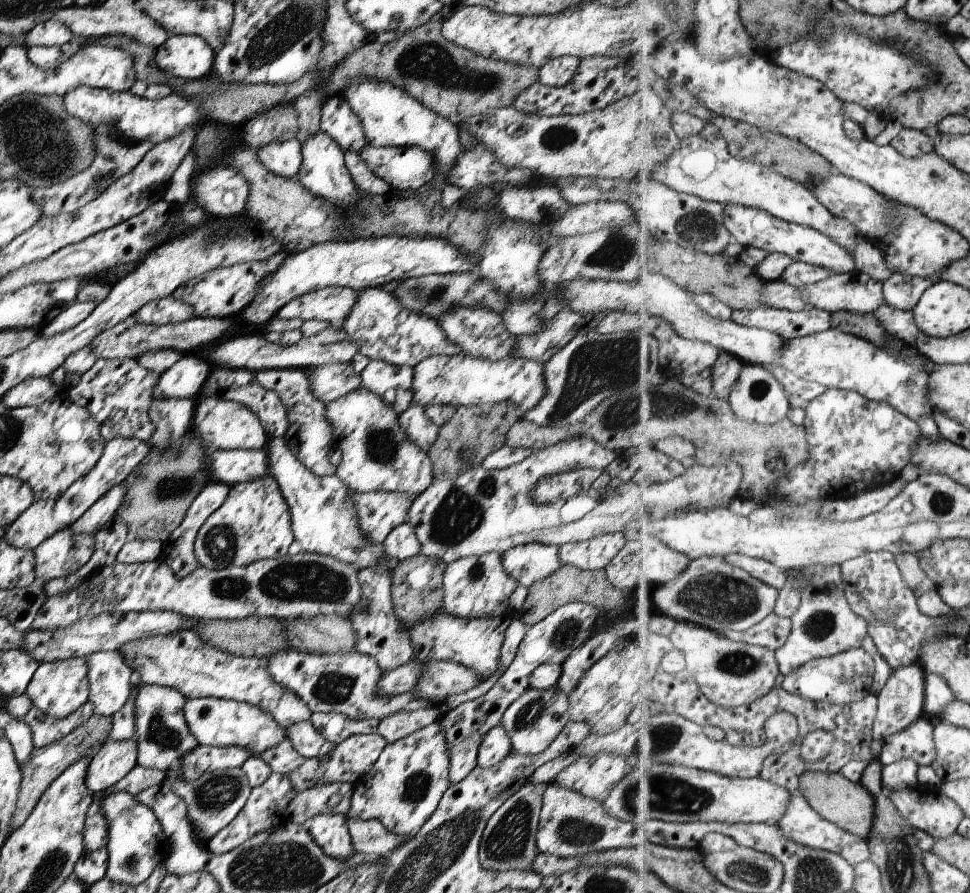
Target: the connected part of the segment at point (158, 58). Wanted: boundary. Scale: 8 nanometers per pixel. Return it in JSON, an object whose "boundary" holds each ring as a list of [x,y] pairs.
{"boundary":[[[169,35],[166,41],[156,48],[154,61],[156,66],[169,76],[183,80],[197,80],[212,74],[215,65],[215,50],[197,35]]]}

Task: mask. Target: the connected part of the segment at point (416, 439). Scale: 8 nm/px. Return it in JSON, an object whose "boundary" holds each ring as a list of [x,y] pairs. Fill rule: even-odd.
{"boundary":[[[411,403],[399,416],[401,432],[405,433],[419,450],[427,452],[428,448],[436,441],[438,428],[431,424],[424,413],[424,408],[418,404]]]}

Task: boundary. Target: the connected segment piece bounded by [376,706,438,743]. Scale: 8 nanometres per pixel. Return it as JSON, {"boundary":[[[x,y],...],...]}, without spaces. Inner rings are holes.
{"boundary":[[[438,707],[416,711],[398,711],[378,721],[376,733],[388,743],[394,743],[408,734],[435,721]]]}

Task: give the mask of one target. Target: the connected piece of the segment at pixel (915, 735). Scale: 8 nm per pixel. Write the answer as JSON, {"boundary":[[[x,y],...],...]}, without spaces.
{"boundary":[[[923,717],[901,732],[884,738],[879,756],[885,765],[901,759],[916,760],[921,767],[931,767],[937,758],[934,727]]]}

